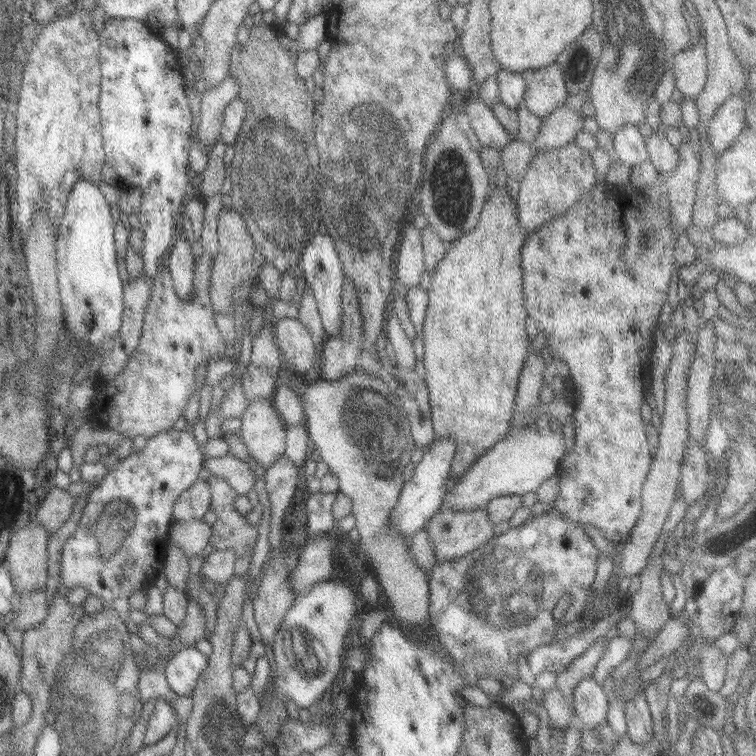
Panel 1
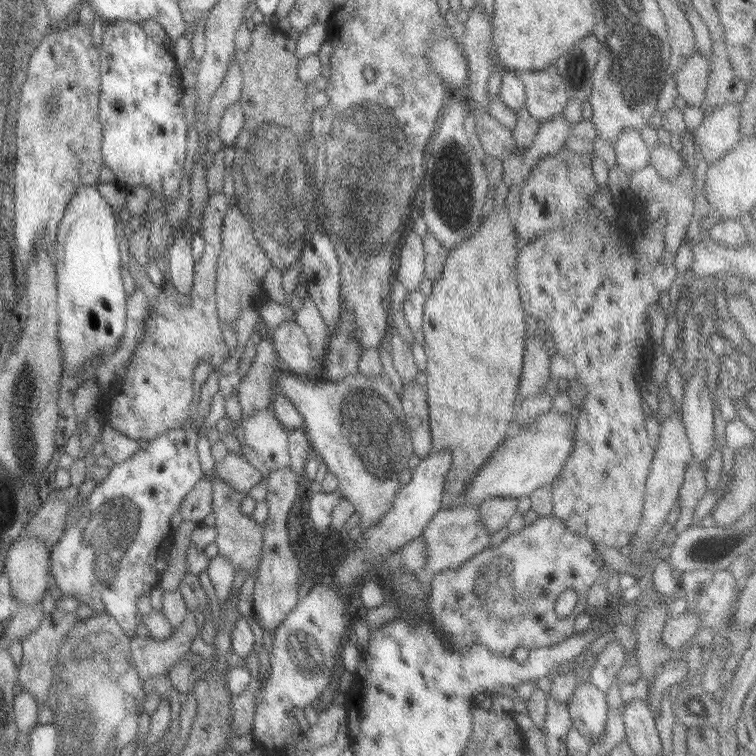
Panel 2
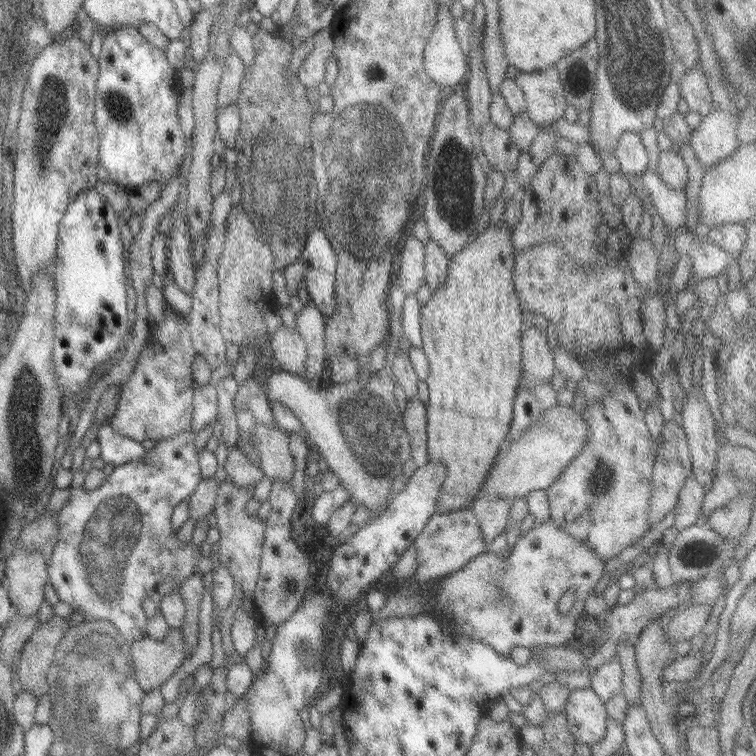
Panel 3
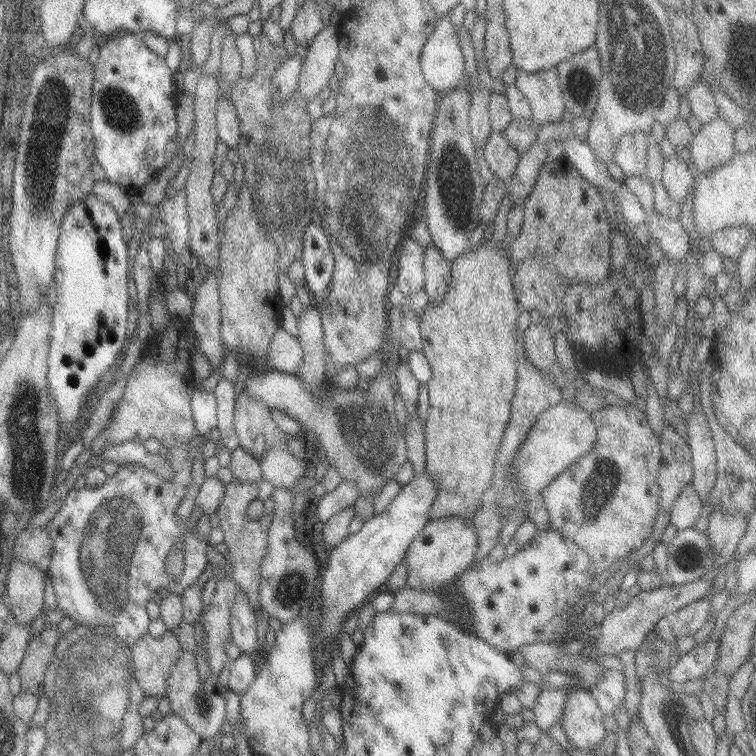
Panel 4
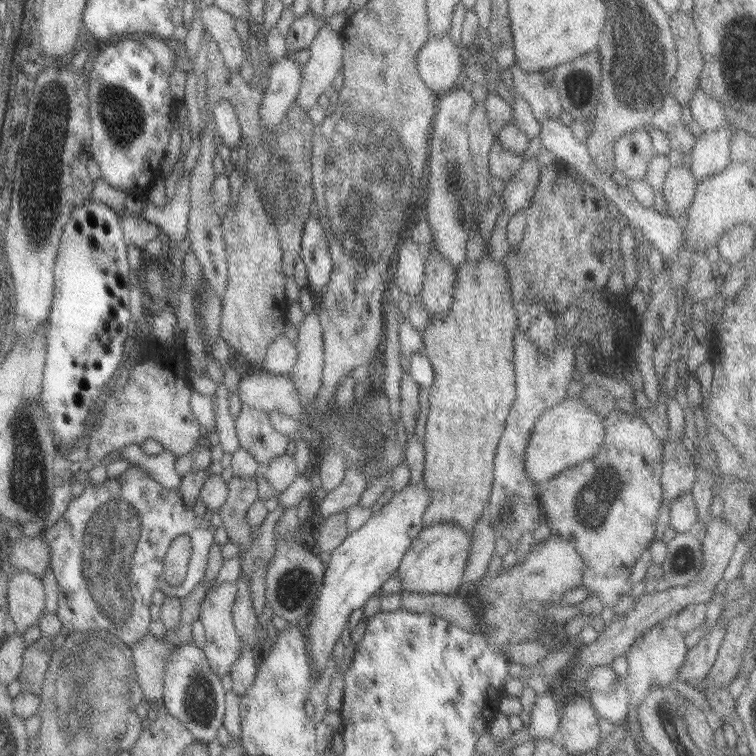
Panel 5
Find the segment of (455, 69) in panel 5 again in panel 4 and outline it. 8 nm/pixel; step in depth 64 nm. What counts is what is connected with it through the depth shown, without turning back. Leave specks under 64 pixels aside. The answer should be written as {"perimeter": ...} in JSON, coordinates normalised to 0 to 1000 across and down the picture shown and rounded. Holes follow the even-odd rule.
{"perimeter":[[[583,20],[577,26],[563,54],[558,58],[554,79],[556,93],[561,106],[581,126],[599,120],[618,106],[615,90],[612,90],[614,69],[610,67],[610,62],[604,58],[607,54],[604,45],[599,37],[599,32],[594,28],[593,20]]]}

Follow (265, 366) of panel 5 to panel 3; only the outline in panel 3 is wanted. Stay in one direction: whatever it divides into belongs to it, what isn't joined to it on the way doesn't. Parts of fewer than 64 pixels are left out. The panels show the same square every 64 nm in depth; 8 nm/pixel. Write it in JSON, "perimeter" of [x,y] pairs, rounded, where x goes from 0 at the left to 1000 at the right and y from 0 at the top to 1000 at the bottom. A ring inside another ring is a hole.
{"perimeter":[[[368,433],[357,442],[353,460],[372,491],[393,496],[403,489],[406,462],[392,435]]]}

